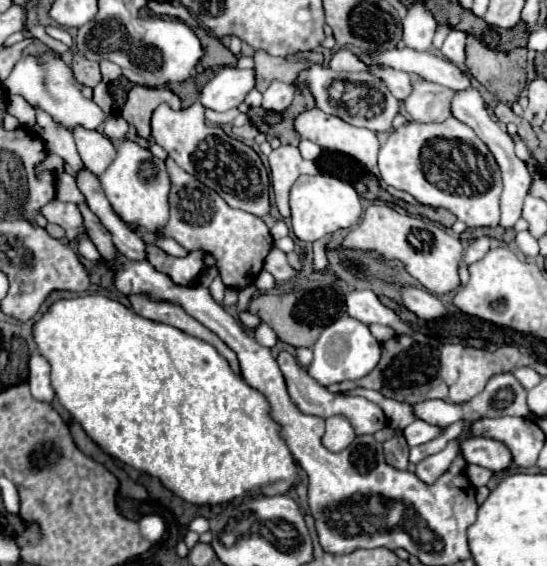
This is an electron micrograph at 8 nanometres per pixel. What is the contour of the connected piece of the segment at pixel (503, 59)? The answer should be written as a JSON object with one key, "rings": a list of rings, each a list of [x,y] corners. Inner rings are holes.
{"rings":[[[469,35],[465,55],[467,55],[465,65],[467,65],[467,71],[471,73],[471,77],[477,79],[481,85],[485,85],[491,93],[497,93],[499,101],[503,101],[505,105],[513,105],[519,99],[523,87],[527,85],[527,49],[499,53],[499,51],[485,47],[473,35]]]}

